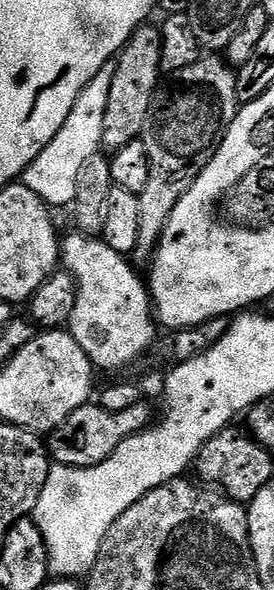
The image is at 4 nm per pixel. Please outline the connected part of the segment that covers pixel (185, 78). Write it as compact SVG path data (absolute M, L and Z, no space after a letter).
M205 55L189 67L181 68L175 74L176 79L163 79L155 90L153 102L145 119L141 140L145 143L149 154L149 182L139 193L141 207L140 226L138 227L138 245L131 255L132 262L138 268L146 268L155 255L173 207L180 201L185 191L192 186L197 175L207 166L209 159L218 148L226 128L239 110L239 100L236 95L236 70L226 63L219 55Z

